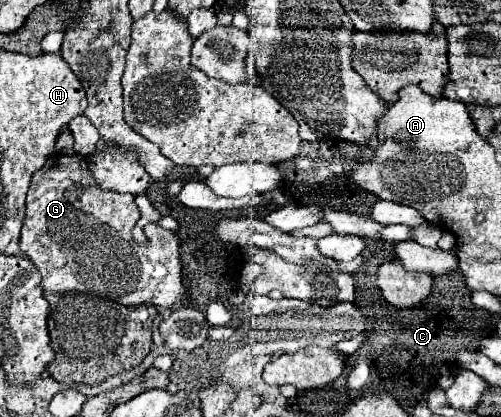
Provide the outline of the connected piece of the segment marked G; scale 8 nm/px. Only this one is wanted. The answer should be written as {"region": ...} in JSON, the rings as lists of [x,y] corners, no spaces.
{"region":[[[53,154],[43,168],[39,168],[33,178],[25,200],[25,222],[21,228],[19,248],[33,260],[41,278],[45,292],[89,292],[97,296],[107,296],[125,306],[153,304],[163,308],[181,306],[185,288],[181,284],[181,258],[177,236],[158,223],[144,226],[147,242],[137,244],[131,236],[135,222],[139,220],[139,208],[133,196],[123,196],[119,192],[101,190],[93,176],[89,174],[89,162],[81,156]]]}

